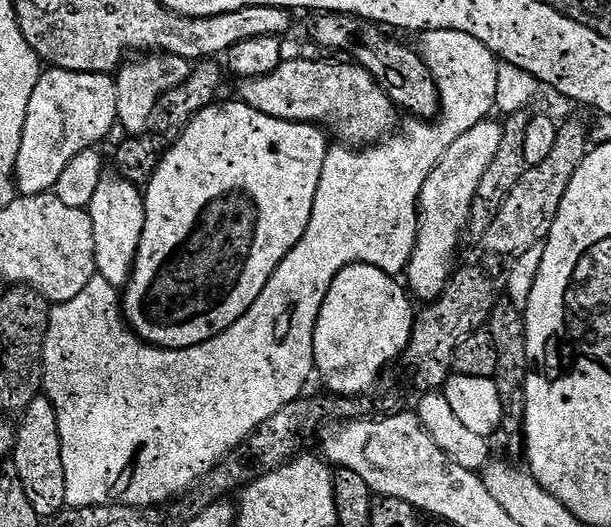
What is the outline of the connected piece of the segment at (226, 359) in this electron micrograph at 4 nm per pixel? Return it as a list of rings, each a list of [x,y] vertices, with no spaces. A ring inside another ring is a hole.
[[[423,31],[420,39],[422,39],[420,54],[434,75],[440,93],[442,110],[438,118],[431,123],[413,117],[407,118],[400,127],[400,131],[406,135],[391,134],[389,137],[383,138],[381,143],[365,149],[334,145],[327,150],[324,157],[324,173],[320,177],[320,185],[316,189],[316,201],[312,209],[312,217],[308,221],[308,229],[304,229],[304,237],[300,237],[300,241],[296,241],[296,245],[284,257],[284,261],[280,261],[280,265],[276,269],[276,273],[272,273],[268,285],[264,285],[264,293],[260,293],[260,297],[256,297],[256,301],[252,301],[252,309],[248,309],[248,313],[244,313],[244,317],[240,317],[240,321],[236,321],[228,329],[224,329],[224,333],[220,333],[215,339],[209,339],[200,345],[192,345],[188,349],[168,351],[164,347],[154,347],[131,331],[129,323],[124,318],[119,288],[108,285],[108,281],[104,281],[104,277],[99,274],[95,275],[92,281],[88,281],[88,285],[84,285],[83,291],[76,293],[76,297],[72,297],[72,301],[64,301],[51,306],[48,333],[42,354],[42,385],[45,398],[49,399],[51,405],[56,409],[56,421],[60,425],[67,508],[109,507],[111,503],[121,503],[123,507],[165,505],[170,500],[185,495],[229,451],[244,443],[261,423],[268,421],[268,417],[275,415],[284,405],[303,398],[305,391],[302,390],[305,389],[310,375],[312,379],[315,374],[314,326],[320,317],[324,297],[328,297],[328,289],[332,289],[332,281],[336,281],[336,273],[340,273],[340,269],[353,263],[367,263],[389,275],[401,276],[410,263],[414,246],[418,240],[418,198],[424,189],[424,181],[428,181],[428,177],[432,173],[432,169],[436,169],[440,157],[444,157],[444,153],[448,153],[452,141],[460,141],[460,137],[464,137],[464,133],[468,133],[468,129],[472,129],[472,125],[487,122],[489,115],[486,114],[493,109],[494,103],[502,110],[503,116],[526,111],[533,105],[534,98],[537,97],[538,90],[540,90],[538,79],[532,77],[532,73],[524,73],[524,69],[520,69],[516,65],[499,62],[483,43],[476,41],[476,37],[468,37],[468,33],[460,33],[459,31]]]

